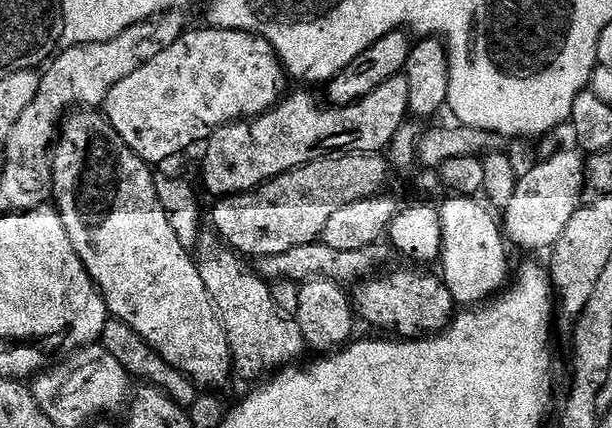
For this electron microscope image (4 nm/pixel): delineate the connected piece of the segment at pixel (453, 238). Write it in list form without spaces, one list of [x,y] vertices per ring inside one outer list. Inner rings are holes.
[[[448,198],[452,199],[438,207],[442,221],[442,253],[438,267],[456,304],[480,305],[499,295],[509,282],[506,236],[497,216],[495,219],[479,198]]]

